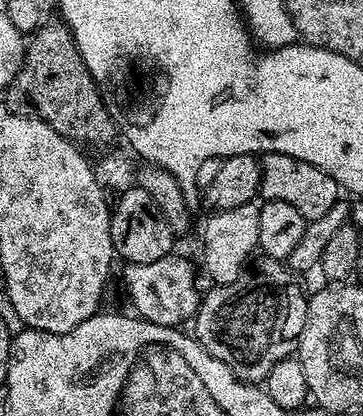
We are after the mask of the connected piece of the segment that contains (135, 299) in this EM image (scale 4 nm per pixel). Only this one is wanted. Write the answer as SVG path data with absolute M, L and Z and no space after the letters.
M172 254L148 264L127 264L123 272L123 288L131 299L134 315L166 328L183 326L199 310L201 291L195 285L195 268L183 256Z

